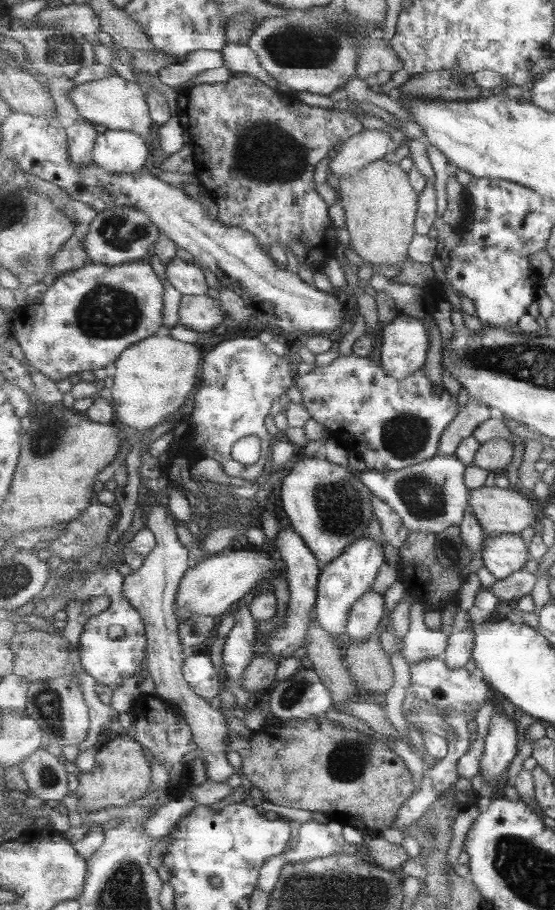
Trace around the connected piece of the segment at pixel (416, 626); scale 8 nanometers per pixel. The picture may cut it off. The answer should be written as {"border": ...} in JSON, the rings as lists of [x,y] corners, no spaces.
{"border":[[[416,603],[412,606],[411,626],[404,636],[400,652],[410,665],[428,658],[443,657],[448,647],[448,638],[443,632],[425,626],[423,604]]]}

